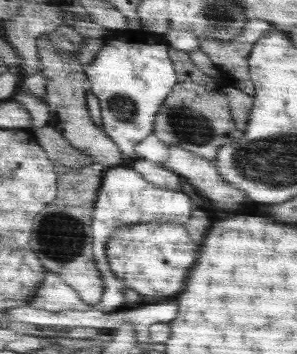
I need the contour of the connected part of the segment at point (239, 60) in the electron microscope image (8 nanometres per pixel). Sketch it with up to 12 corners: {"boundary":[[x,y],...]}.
{"boundary":[[253,18],[229,43],[197,37],[228,84],[255,97],[248,59],[273,27]]}

